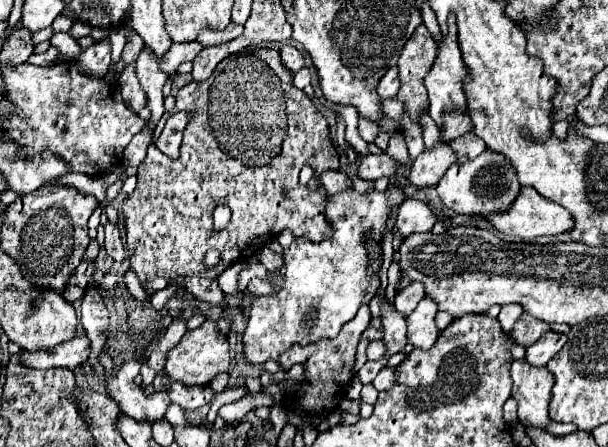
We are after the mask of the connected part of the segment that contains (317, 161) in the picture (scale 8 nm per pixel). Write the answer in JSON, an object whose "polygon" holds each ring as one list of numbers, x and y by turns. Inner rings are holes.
{"polygon":[[247,48,245,52,239,52,239,54,233,54,233,56,227,56,225,60,221,60,217,64,217,68,213,70,213,74,205,80,205,82,189,82,187,86,179,88,177,92,177,102,175,102,175,108,171,112,165,112,157,126,155,126,155,132,153,132,153,140,147,148,147,156,145,160,139,164,139,172,137,172,137,188,133,194,129,194,123,202,123,218,125,218,125,230,127,230,127,250,131,252,129,254,129,264,131,264,131,270,137,274,137,278,143,282,147,278,157,278,157,276,163,276,167,280,173,280,173,278,179,278,179,276,207,276,207,278,215,278,219,276,227,266,231,266,233,262,237,260,249,260,251,256,257,256,279,232,283,230,291,230,295,236,303,236,303,238,309,238,313,242,321,242,325,240,325,236,329,236,329,232,333,232,333,226,329,224,329,218,325,216,325,204,327,204,327,196,325,196,325,188,317,186,315,190,309,192,307,186,301,188,299,184,299,170,309,164,315,172,315,176,319,178,323,172,327,170,339,170,339,154,329,138,329,126,323,118,321,112,317,112,317,108,313,106,311,98,293,86,293,72,289,72,289,68,285,68,285,64,281,64,281,56,279,56,279,50,273,50,273,48],[183,108,189,108,195,112,195,118,185,126,185,132,183,132,183,142,181,142,181,152,179,152,179,158,169,158,167,154,163,154,155,142,163,130,169,116,173,116,175,112,183,110],[219,204,225,204,231,208,231,222,225,230,221,232,213,232,213,210,215,206],[215,248,219,254,221,254,221,262,217,266,213,266,211,270,205,266,203,258,207,254,207,250]]}

